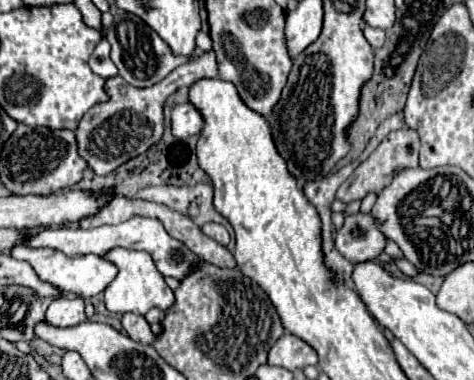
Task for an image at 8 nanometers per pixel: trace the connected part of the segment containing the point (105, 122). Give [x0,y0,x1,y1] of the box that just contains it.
[77,52,217,176]

